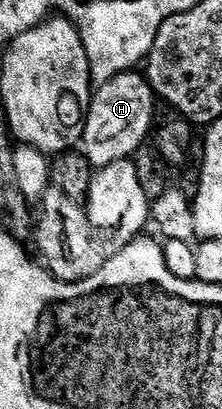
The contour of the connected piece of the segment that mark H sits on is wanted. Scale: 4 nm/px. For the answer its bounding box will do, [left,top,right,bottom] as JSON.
[82,71,157,169]

